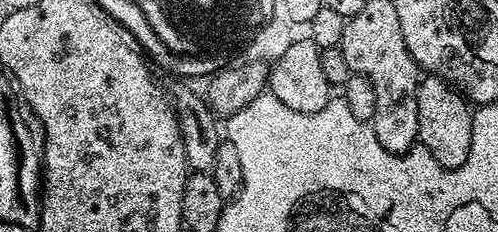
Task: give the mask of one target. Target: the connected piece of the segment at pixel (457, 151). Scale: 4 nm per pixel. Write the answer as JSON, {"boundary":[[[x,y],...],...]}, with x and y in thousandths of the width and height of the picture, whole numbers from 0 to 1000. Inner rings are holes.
{"boundary":[[[878,323],[843,336],[837,384],[839,612],[894,724],[934,711],[950,625],[954,522],[940,431],[932,427],[904,358]],[[940,461],[940,466],[938,466]]]}

